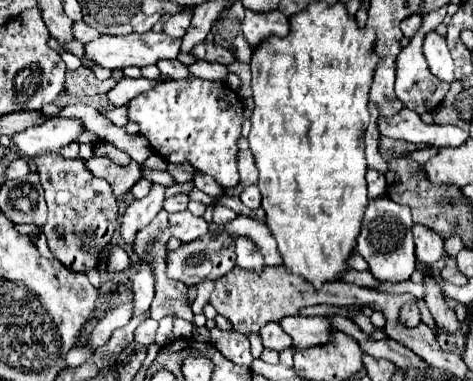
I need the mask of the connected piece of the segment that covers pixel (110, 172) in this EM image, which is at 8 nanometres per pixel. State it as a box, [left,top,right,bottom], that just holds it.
[86,156,142,196]

